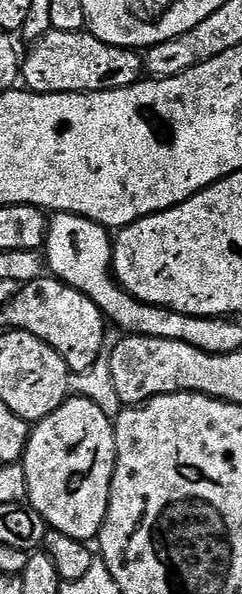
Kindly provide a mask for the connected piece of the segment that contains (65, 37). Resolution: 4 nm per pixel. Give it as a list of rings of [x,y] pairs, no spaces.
[[[50,29],[29,46],[22,58],[22,82],[33,94],[93,94],[133,86],[145,77],[144,59],[135,49],[111,46],[87,32]]]

